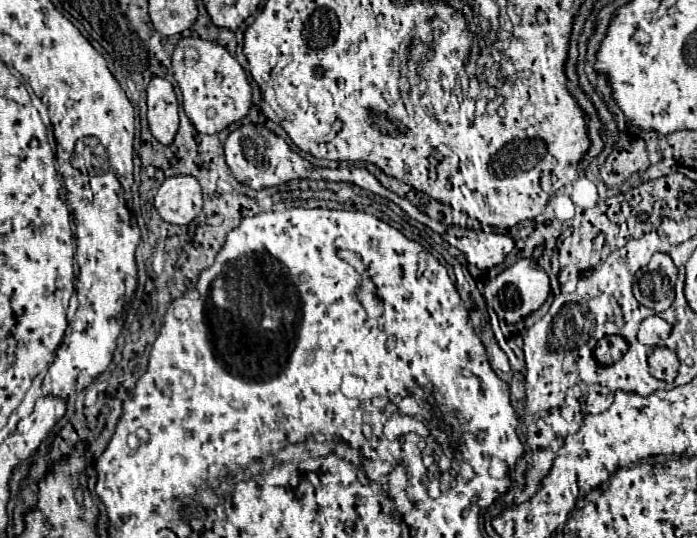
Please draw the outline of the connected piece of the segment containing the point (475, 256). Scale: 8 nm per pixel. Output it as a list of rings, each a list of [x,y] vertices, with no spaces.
[[[449,225],[447,233],[449,245],[457,247],[461,253],[465,253],[467,261],[479,269],[489,269],[499,265],[515,247],[513,239],[507,235],[497,233],[485,233],[483,229],[463,229]]]

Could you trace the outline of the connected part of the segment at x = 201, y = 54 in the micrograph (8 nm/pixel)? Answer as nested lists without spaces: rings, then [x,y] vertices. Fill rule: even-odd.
[[[183,37],[173,51],[173,73],[175,81],[183,91],[183,109],[195,129],[205,135],[223,131],[223,125],[231,125],[247,117],[251,109],[251,85],[243,67],[231,53],[213,41],[199,37]],[[207,87],[211,87],[211,99],[207,99]]]

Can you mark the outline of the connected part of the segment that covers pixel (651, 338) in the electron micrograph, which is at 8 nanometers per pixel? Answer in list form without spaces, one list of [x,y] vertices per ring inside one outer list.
[[[653,315],[653,317],[647,317],[641,327],[639,327],[639,333],[637,333],[637,339],[639,343],[643,345],[661,345],[667,337],[669,337],[669,331],[671,331],[671,325],[667,321],[663,321],[661,317]]]

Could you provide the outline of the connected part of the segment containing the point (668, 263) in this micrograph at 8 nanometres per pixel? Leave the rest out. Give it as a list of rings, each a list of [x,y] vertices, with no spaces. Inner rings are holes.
[[[655,253],[643,269],[635,273],[633,279],[633,293],[635,299],[649,307],[659,311],[665,311],[671,307],[675,299],[675,279],[677,269],[667,253]]]

